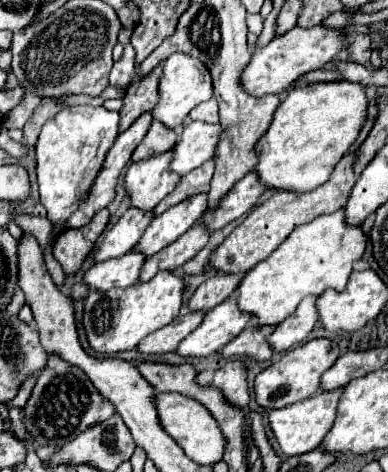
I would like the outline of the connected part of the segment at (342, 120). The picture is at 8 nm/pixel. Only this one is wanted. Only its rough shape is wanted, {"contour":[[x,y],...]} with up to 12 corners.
{"contour":[[366,86],[290,90],[258,142],[258,176],[318,188],[366,118]]}

